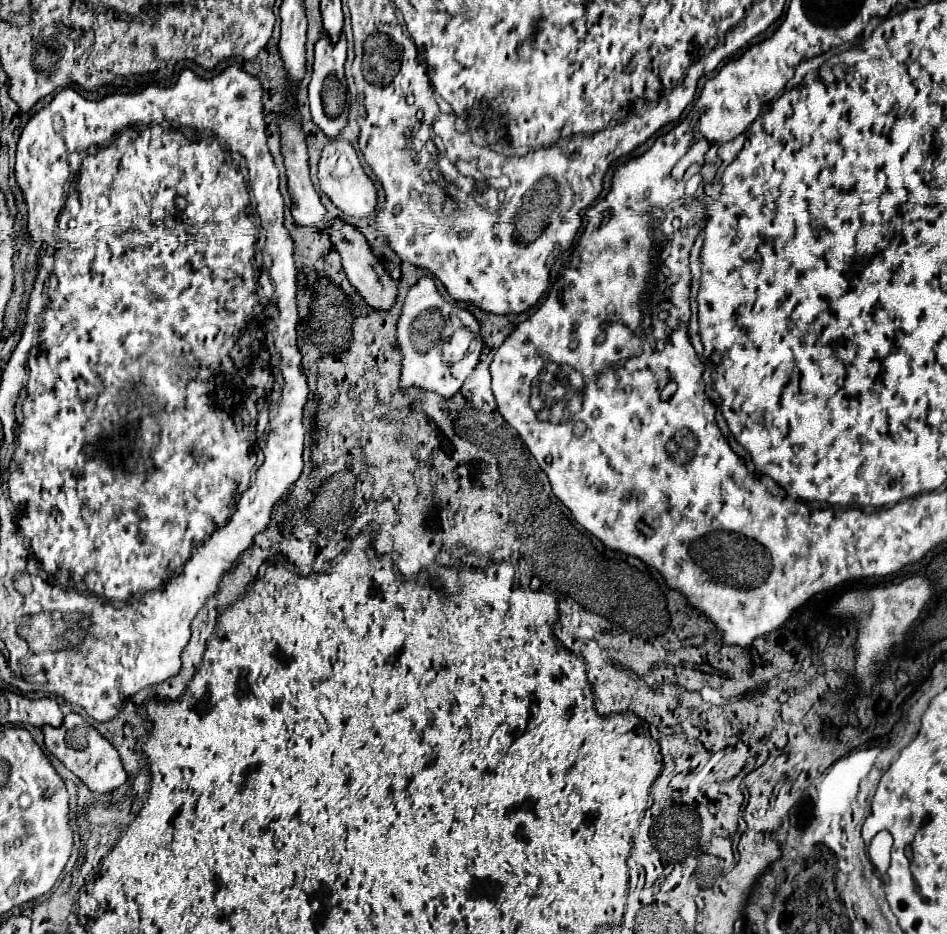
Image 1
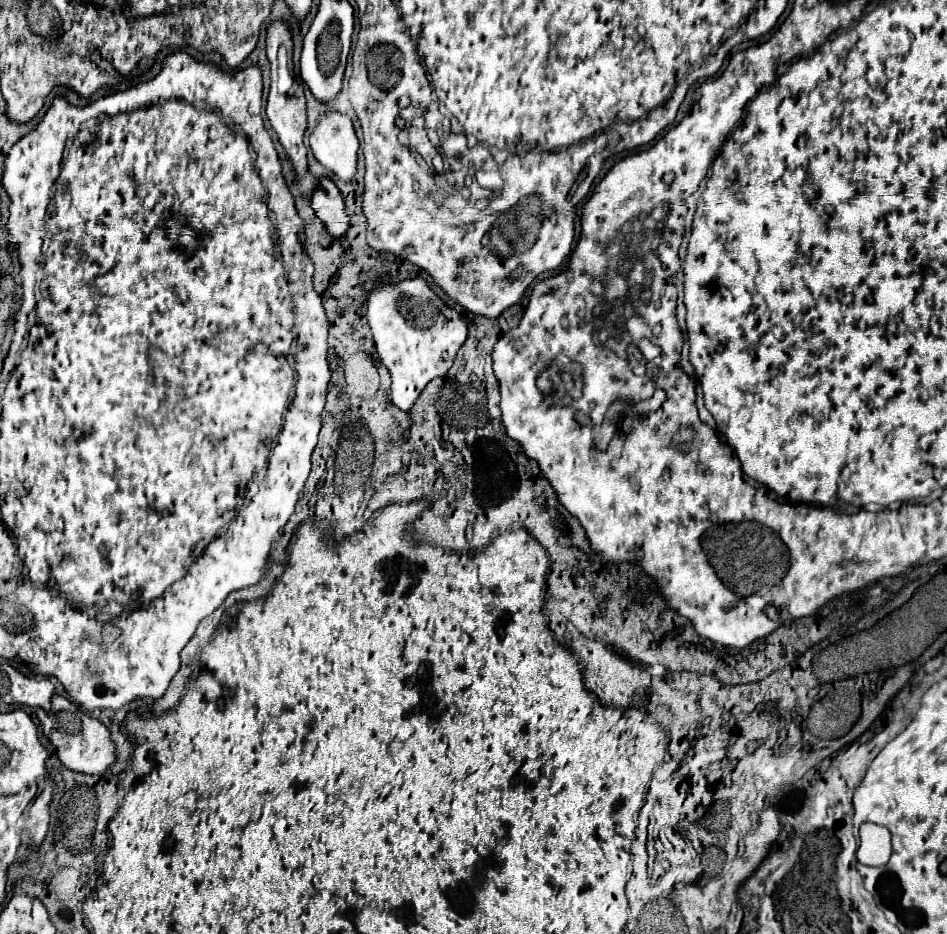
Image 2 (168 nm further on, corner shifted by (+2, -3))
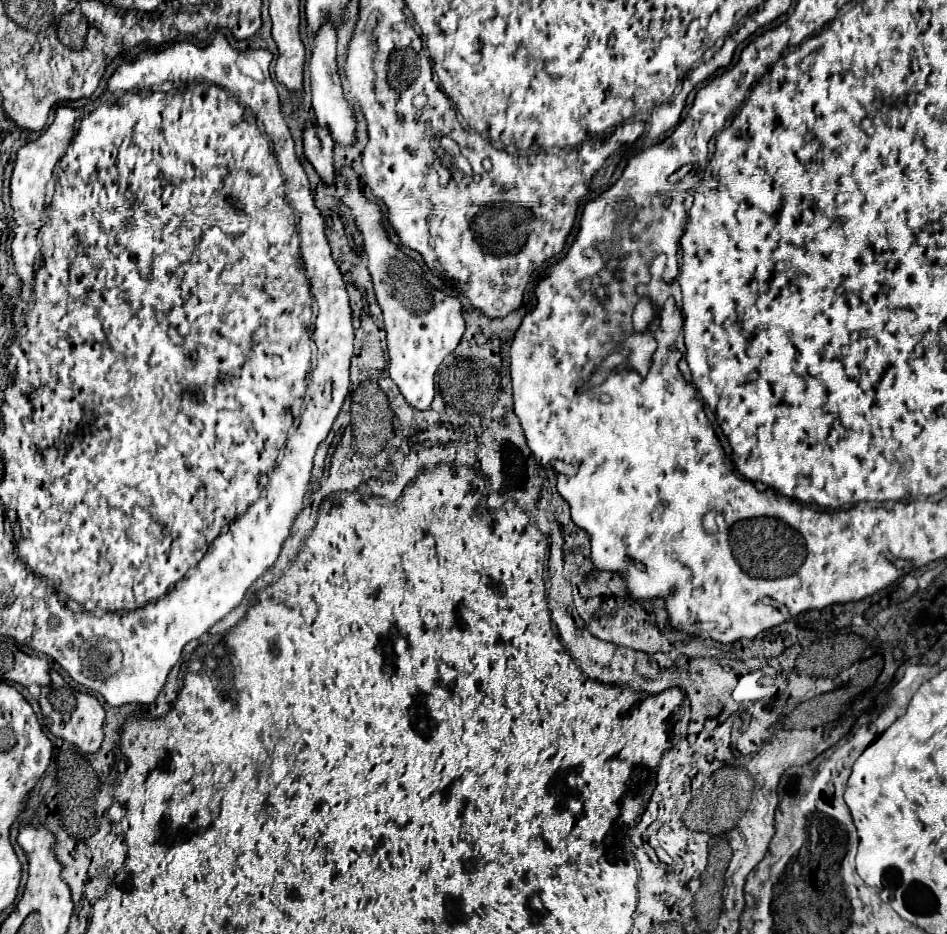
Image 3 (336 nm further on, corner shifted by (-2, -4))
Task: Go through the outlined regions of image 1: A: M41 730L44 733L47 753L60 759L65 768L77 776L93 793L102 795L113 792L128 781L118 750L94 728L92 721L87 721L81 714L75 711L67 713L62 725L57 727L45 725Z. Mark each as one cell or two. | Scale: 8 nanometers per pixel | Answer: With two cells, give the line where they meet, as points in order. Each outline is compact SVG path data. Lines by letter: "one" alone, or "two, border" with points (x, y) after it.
A: one

